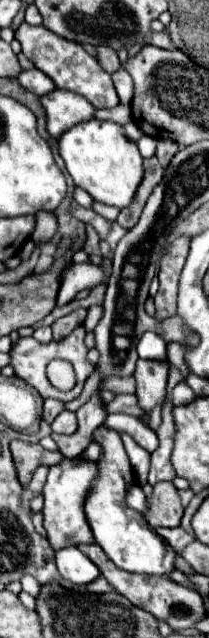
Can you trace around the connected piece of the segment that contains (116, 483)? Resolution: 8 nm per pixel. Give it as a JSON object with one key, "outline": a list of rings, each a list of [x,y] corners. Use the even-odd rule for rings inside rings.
{"outline":[[[100,426],[96,432],[92,432],[92,442],[100,444],[102,456],[96,462],[98,474],[86,494],[84,502],[84,514],[90,524],[90,530],[94,534],[96,544],[102,546],[106,556],[122,570],[126,572],[138,572],[138,574],[170,574],[174,570],[176,552],[154,532],[148,528],[146,520],[140,512],[128,508],[124,504],[124,496],[130,490],[130,486],[136,484],[134,470],[130,466],[128,454],[122,446],[120,434],[112,428]]]}

